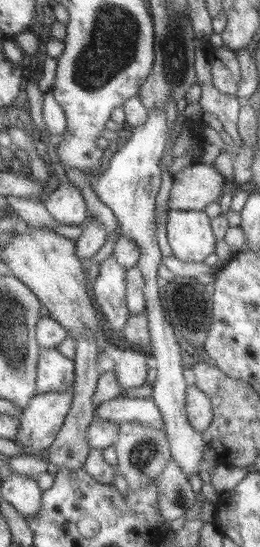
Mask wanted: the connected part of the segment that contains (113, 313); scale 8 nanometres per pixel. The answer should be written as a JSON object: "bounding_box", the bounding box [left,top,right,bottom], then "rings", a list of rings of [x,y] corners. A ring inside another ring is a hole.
{"bounding_box":[94,255,131,348],"rings":[[[111,255],[100,264],[100,274],[94,285],[95,301],[114,331],[113,346],[116,348],[122,348],[122,331],[131,317],[127,303],[128,271],[115,255]]]}

